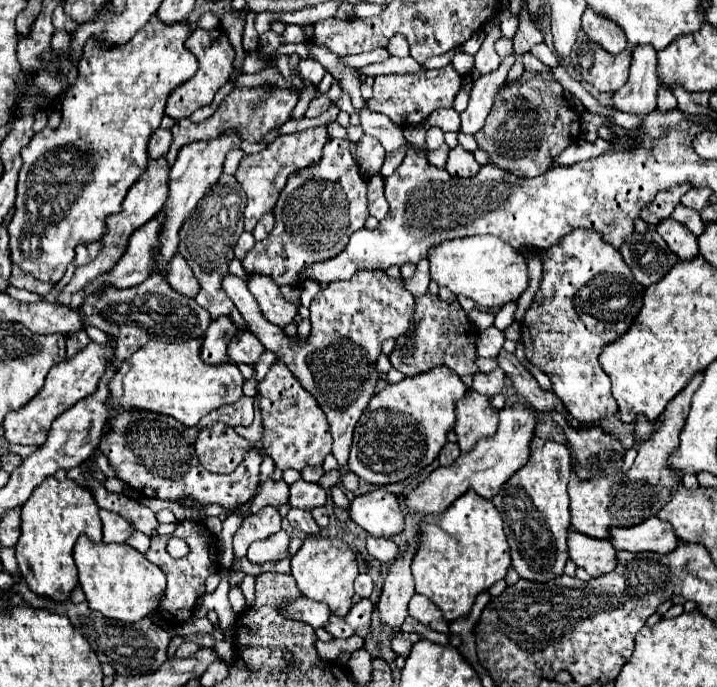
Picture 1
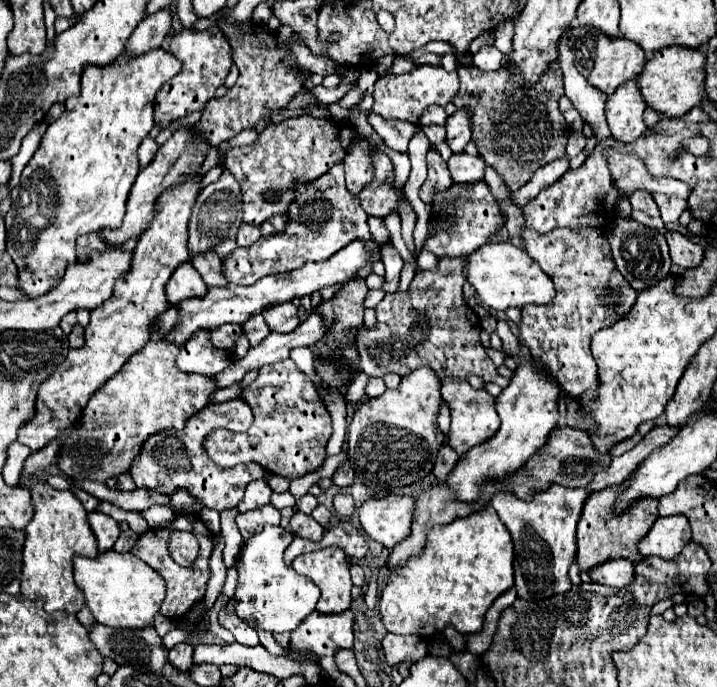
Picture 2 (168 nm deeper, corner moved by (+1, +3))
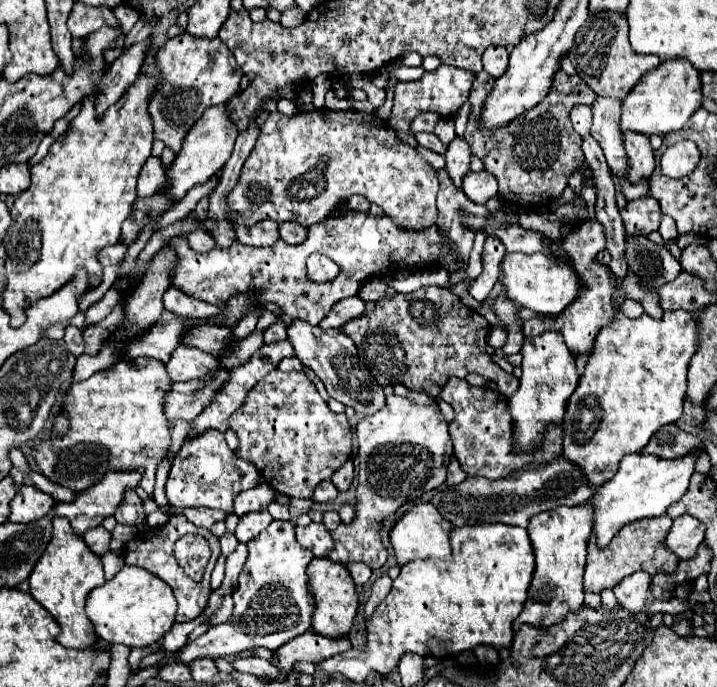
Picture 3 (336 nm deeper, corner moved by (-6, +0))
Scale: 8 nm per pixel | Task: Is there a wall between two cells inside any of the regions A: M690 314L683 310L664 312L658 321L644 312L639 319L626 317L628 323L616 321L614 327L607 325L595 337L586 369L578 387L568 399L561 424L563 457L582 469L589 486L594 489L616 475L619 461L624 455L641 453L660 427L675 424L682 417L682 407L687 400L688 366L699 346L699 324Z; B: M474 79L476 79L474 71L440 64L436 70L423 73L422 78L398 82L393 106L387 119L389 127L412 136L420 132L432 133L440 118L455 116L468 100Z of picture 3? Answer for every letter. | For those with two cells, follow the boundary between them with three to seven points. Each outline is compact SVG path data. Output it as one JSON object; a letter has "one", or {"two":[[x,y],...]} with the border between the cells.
{"A":"one","B":{"two":[[442,116],[429,110],[423,111],[411,122],[408,133]]}}

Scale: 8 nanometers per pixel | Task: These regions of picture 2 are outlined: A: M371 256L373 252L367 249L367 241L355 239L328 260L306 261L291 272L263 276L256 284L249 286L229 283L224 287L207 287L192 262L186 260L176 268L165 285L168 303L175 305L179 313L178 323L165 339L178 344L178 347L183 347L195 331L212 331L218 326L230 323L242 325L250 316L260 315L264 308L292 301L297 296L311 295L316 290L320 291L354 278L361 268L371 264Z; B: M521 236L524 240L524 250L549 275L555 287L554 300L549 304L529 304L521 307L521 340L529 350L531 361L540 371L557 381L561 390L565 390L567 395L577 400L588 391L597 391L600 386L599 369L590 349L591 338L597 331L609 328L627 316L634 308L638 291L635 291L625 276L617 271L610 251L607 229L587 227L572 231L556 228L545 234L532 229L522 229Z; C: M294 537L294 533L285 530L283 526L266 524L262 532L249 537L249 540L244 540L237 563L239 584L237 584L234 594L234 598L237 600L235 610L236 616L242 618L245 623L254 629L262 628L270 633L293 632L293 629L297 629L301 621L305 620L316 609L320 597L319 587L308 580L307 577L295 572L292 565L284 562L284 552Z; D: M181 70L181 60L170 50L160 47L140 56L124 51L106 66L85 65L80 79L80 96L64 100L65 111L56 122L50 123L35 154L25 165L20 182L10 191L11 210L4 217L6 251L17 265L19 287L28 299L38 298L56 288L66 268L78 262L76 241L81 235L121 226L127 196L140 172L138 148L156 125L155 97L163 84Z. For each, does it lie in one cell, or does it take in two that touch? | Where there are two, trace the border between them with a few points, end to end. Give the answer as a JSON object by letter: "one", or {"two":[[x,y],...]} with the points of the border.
{"A":{"two":[[208,287],[203,295],[183,299],[175,305]]},"B":"one","C":"one","D":"one"}

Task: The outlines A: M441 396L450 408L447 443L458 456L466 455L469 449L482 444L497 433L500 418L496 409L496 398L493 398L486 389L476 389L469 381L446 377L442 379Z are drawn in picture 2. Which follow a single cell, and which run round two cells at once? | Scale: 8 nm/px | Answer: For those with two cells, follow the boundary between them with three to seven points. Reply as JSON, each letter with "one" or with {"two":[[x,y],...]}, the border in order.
{"A":"one"}

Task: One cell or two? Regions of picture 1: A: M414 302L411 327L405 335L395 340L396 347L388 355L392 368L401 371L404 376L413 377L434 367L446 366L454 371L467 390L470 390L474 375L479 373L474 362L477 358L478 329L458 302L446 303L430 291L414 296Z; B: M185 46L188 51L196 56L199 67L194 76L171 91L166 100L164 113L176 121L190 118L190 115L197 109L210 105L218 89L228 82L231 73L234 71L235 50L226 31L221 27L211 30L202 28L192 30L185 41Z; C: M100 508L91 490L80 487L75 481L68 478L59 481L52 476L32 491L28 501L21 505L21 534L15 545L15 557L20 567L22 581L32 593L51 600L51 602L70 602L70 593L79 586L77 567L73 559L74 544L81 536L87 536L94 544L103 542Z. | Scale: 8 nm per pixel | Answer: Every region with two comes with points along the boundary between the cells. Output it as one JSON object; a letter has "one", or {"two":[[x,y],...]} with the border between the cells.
{"A":"one","B":"one","C":"one"}

